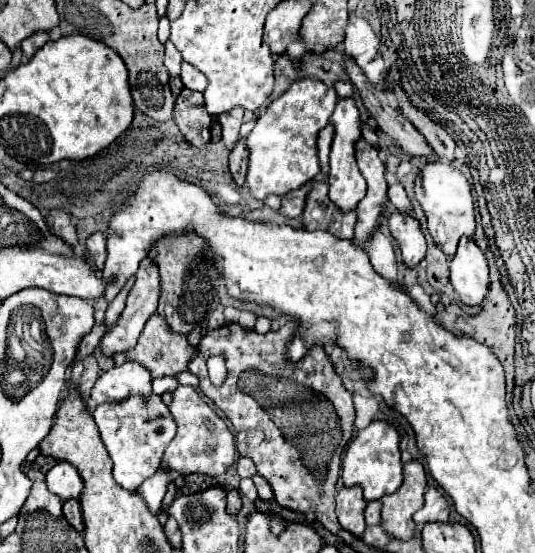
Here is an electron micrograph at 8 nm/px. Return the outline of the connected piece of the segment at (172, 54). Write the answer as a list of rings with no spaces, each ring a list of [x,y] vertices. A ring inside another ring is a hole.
[[[167,40],[167,42],[165,42],[165,66],[167,66],[167,70],[169,70],[171,76],[179,76],[181,62],[183,62],[183,58],[181,58],[179,50]]]

